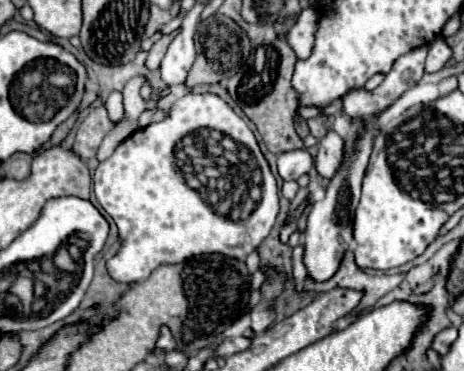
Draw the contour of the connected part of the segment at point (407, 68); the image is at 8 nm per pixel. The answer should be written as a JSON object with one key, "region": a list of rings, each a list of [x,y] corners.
{"region":[[[426,46],[414,48],[414,52],[408,52],[406,56],[400,56],[394,62],[394,68],[386,74],[384,82],[372,90],[366,92],[362,88],[348,92],[344,100],[344,112],[352,116],[352,126],[346,140],[346,160],[342,162],[342,168],[338,170],[338,176],[330,180],[326,198],[318,204],[314,204],[312,212],[308,214],[308,224],[304,232],[304,266],[308,276],[312,276],[316,282],[330,280],[336,270],[340,268],[342,256],[352,244],[352,224],[354,224],[354,212],[360,202],[360,184],[362,176],[372,152],[372,128],[374,128],[374,114],[388,108],[396,98],[400,98],[408,88],[412,88],[424,74],[424,60],[426,60]]]}

